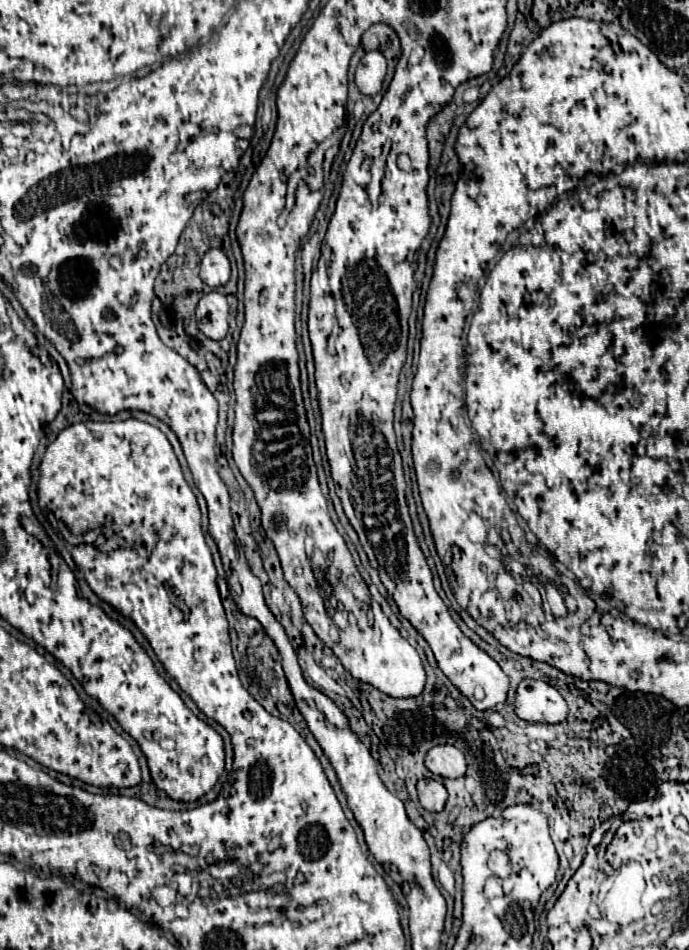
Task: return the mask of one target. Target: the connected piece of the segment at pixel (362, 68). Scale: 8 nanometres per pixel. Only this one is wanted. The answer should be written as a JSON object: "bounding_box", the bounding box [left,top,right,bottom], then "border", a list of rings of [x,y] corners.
{"bounding_box":[355,52,387,96],"border":[[[369,52],[361,58],[355,74],[355,84],[365,96],[375,96],[385,80],[387,74],[387,60],[381,52]]]}

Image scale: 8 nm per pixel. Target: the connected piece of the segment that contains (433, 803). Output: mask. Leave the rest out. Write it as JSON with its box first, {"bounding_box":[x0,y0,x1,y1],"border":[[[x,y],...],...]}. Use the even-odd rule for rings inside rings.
{"bounding_box":[417,780,447,812],"border":[[[419,780],[417,782],[419,802],[427,812],[441,812],[447,802],[447,790],[437,780]]]}

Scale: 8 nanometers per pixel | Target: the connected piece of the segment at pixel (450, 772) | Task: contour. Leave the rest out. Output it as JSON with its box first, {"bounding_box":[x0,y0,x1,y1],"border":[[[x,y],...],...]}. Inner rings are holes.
{"bounding_box":[425,744,465,778],"border":[[[451,744],[433,746],[425,756],[425,766],[431,774],[441,778],[459,778],[465,774],[465,756]]]}

